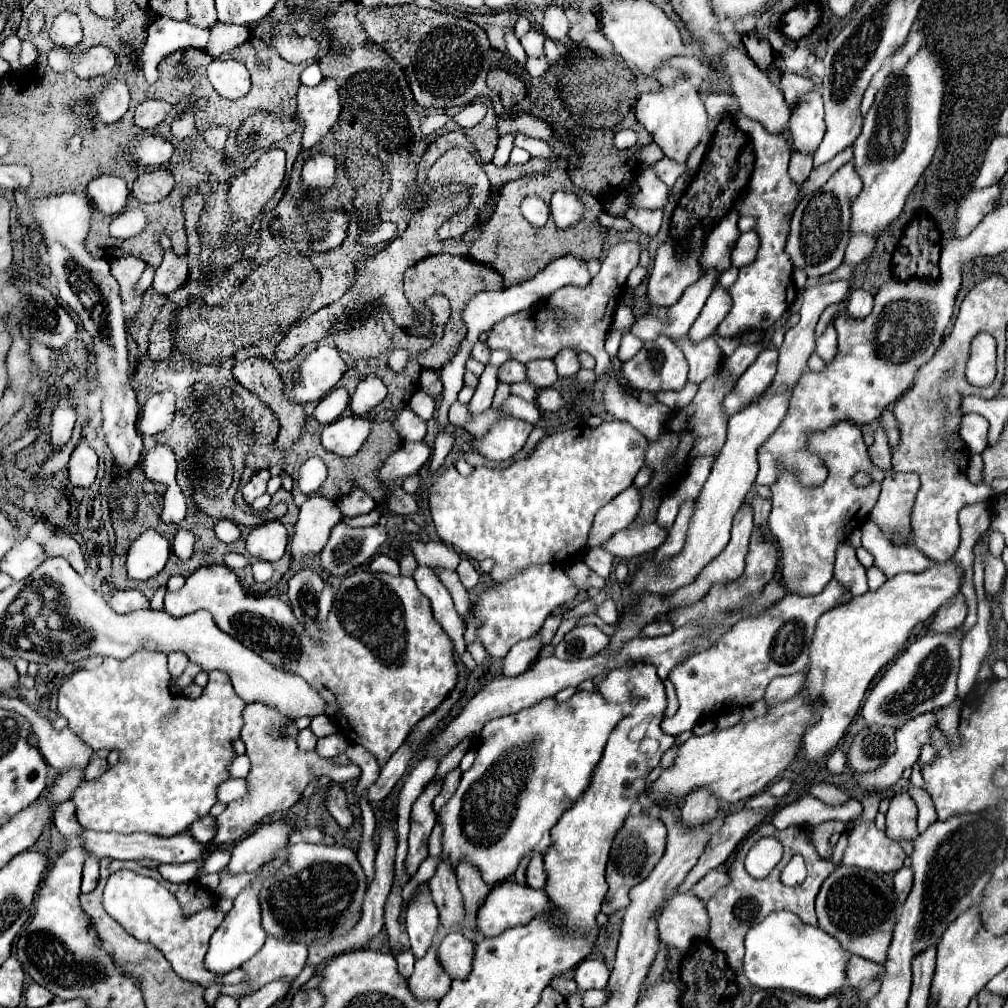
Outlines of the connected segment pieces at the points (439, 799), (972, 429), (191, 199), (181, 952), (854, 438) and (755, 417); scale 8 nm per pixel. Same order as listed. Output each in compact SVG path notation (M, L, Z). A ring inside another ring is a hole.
M459 767L446 775L444 782L442 782L442 790L440 790L440 794L434 798L434 810L436 810L436 812L440 812L440 808L452 798L452 794L456 792L456 788L458 788L458 784L460 784L461 776L462 772Z
M966 414L960 422L960 436L966 442L968 450L974 454L980 454L988 444L988 422L980 414Z
M192 192L184 200L184 216L186 216L186 236L188 236L188 246L202 246L202 236L198 230L198 220L202 212L204 200L198 192Z
M118 870L108 878L104 890L104 910L116 918L136 940L144 940L156 948L162 948L162 954L182 980L192 978L188 982L208 988L218 978L204 970L204 956L209 948L210 936L224 920L224 914L218 908L204 908L190 918L184 918L174 894L170 894L160 882L134 874L132 870Z
M838 422L824 432L814 432L808 436L808 448L812 448L812 452L816 452L828 466L826 482L818 488L804 488L790 472L782 472L778 482L770 488L772 512L768 518L768 528L782 554L780 582L800 596L820 594L820 590L832 580L838 544L848 540L848 536L868 520L870 510L880 496L880 482L884 478L884 470L872 464L862 432L856 424ZM858 470L868 472L874 478L874 484L868 488L854 486L852 476Z
M790 394L762 396L762 400L758 404L750 404L748 408L742 408L740 412L736 412L730 418L726 444L720 450L718 458L714 460L712 472L696 500L696 512L690 520L684 550L678 556L674 556L662 564L654 564L652 560L648 560L632 582L632 590L636 594L646 594L648 590L656 590L658 594L664 594L664 590L678 590L680 586L684 586L684 582L692 582L692 578L696 578L696 574L700 574L700 570L712 558L716 558L716 554L720 554L720 550L724 550L724 546L728 544L728 538L730 538L734 514L740 510L740 504L742 504L746 492L752 488L752 482L756 478L758 448L762 446L764 440L768 440L776 432L776 428L784 420L788 402L790 402Z

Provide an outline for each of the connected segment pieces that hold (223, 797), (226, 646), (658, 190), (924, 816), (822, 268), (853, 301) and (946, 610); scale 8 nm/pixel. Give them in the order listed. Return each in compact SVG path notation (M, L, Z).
M230 778L224 784L220 784L220 788L218 788L218 800L224 802L224 804L230 804L230 802L242 798L246 792L248 792L246 790L246 780Z
M58 556L47 557L29 576L28 583L22 590L27 600L23 612L25 620L35 619L42 608L41 595L31 586L31 582L34 579L47 577L50 577L51 581L61 588L58 613L66 616L66 620L84 626L84 630L92 634L92 642L88 644L88 648L78 650L78 660L92 656L92 654L124 660L140 648L160 650L164 654L178 650L178 652L184 652L192 662L200 664L206 672L210 672L210 670L228 672L236 694L244 702L262 702L292 720L302 718L302 716L314 718L314 716L326 714L326 700L318 694L316 688L312 688L308 682L304 682L304 678L300 678L298 674L286 672L284 668L270 664L260 654L256 654L254 650L250 650L248 646L238 642L236 638L230 638L228 634L224 634L216 626L216 622L212 622L212 616L206 610L188 614L184 618L172 618L168 612L154 612L154 610L136 610L136 612L128 612L128 614L116 614L106 604L106 600L98 592L88 588L84 584L84 580L80 578L80 574L64 558L58 558Z
M652 168L642 170L638 176L638 194L632 196L632 208L642 208L642 210L658 210L664 208L670 196L670 188L664 186L654 174Z
M912 782L908 784L908 794L912 798L916 798L916 806L918 806L918 812L920 812L920 818L918 818L918 832L924 832L938 816L936 816L936 810L934 810L934 804L932 804L932 798L926 794L926 790L922 788L916 788L912 786Z
M848 162L842 168L838 168L820 190L808 194L796 206L792 214L786 252L790 254L794 268L802 268L808 274L808 278L830 274L842 264L844 250L850 240L850 232L848 232L850 204L854 202L856 194L860 194L860 190L862 190L862 180L856 174L854 164Z
M864 288L850 290L848 298L844 300L844 306L852 318L866 318L872 312L872 294Z
M956 594L946 604L940 606L940 610L936 612L930 628L934 632L950 632L950 630L962 626L964 618L966 618L966 612L968 612L968 606L966 606L964 596Z

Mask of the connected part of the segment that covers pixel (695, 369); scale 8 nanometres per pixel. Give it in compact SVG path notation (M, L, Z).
M682 336L676 340L676 344L680 346L680 350L684 352L688 364L690 364L688 380L692 380L696 384L700 384L704 378L710 378L712 374L716 374L718 368L722 366L724 354L716 346L714 336L708 336L700 342L692 342L690 336Z

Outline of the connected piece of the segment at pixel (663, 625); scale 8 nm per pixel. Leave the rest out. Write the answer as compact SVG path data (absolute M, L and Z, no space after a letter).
M656 620L648 626L644 626L644 630L640 632L640 636L646 636L646 638L654 638L654 636L664 636L664 634L672 634L672 624L670 622L662 622L662 620Z

